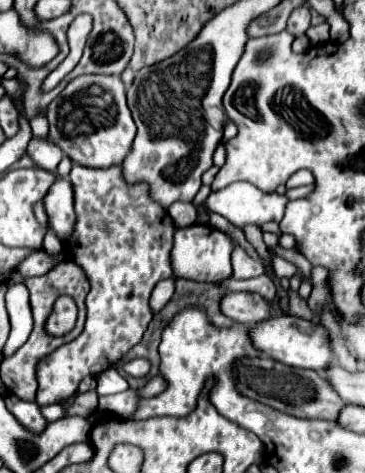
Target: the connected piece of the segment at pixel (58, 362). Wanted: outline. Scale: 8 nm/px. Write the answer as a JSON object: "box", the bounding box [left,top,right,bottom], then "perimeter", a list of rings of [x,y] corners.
{"box":[37,163,177,405],"perimeter":[[[73,163],[69,179],[75,189],[77,227],[75,227],[75,235],[65,243],[65,251],[77,265],[83,267],[85,275],[89,277],[91,291],[87,295],[87,321],[85,321],[83,333],[75,341],[53,351],[49,359],[43,359],[43,363],[39,363],[39,371],[37,371],[39,405],[51,405],[51,403],[61,403],[63,399],[69,399],[77,391],[77,385],[83,377],[99,375],[101,371],[117,363],[133,345],[137,345],[149,321],[153,319],[149,297],[155,283],[159,279],[173,277],[171,249],[173,249],[173,235],[177,231],[177,225],[169,217],[169,213],[157,201],[151,199],[147,183],[125,181],[121,165],[113,165],[107,169],[91,169],[91,167]]]}

